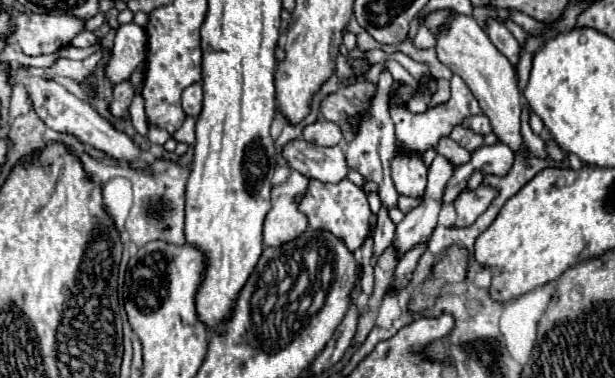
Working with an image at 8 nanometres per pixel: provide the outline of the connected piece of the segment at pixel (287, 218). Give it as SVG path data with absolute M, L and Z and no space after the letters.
M294 171L284 185L272 187L272 209L264 221L264 245L278 247L308 227L306 215L298 209L308 189L308 177Z

